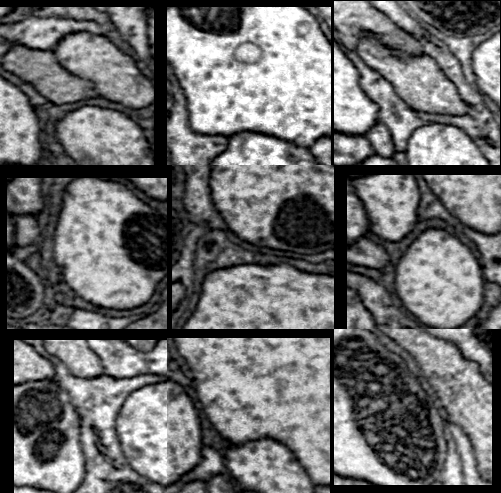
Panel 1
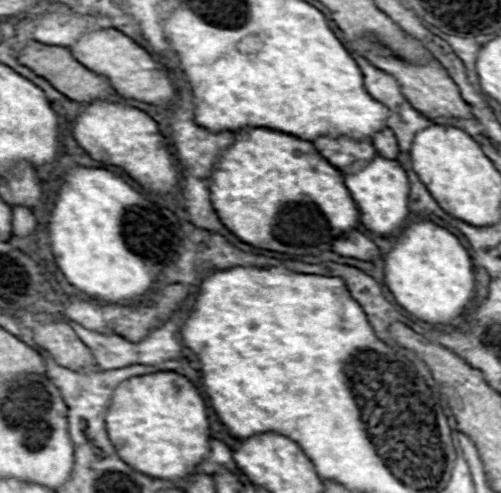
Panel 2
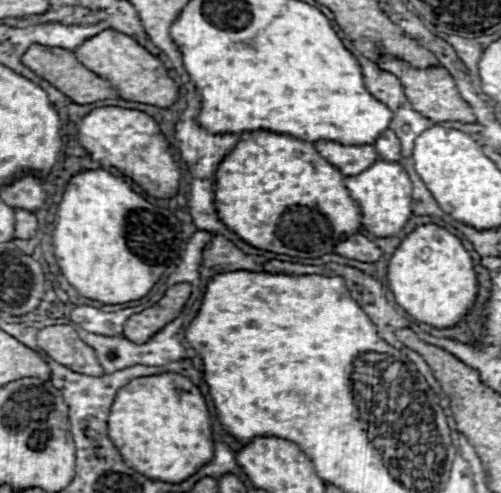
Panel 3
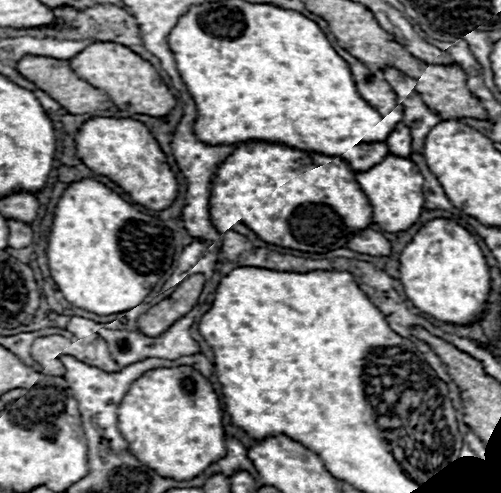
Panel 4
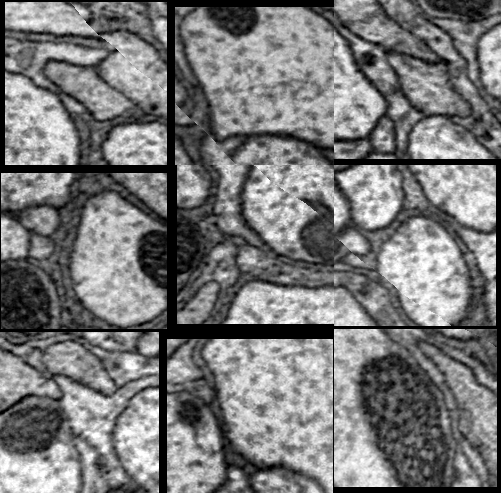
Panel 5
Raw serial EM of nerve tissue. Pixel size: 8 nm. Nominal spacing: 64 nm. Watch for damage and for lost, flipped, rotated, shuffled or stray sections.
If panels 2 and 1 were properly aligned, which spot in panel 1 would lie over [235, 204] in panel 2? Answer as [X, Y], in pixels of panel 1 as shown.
[239, 204]

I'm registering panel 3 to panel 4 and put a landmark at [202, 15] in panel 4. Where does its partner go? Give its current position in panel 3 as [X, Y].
[211, 8]

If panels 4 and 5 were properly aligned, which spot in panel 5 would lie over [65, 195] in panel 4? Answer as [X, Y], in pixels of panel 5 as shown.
[84, 204]

